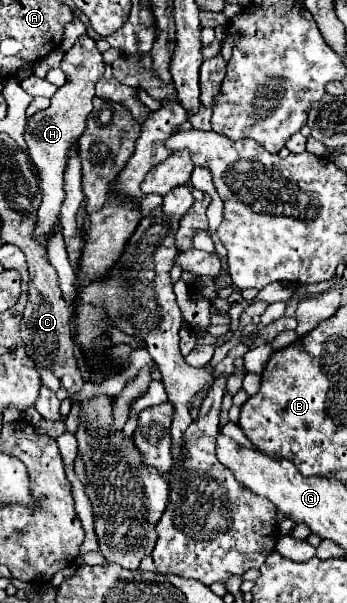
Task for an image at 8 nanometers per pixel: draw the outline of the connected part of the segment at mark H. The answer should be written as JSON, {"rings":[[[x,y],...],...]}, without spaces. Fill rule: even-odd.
{"rings":[[[83,34],[83,36],[77,38],[77,42],[71,46],[71,50],[65,52],[61,68],[71,78],[71,84],[61,86],[55,92],[55,96],[51,98],[51,106],[47,110],[33,114],[29,118],[29,124],[27,124],[27,130],[25,130],[29,156],[39,170],[39,188],[43,192],[43,202],[41,202],[41,208],[39,208],[39,222],[37,222],[37,228],[35,228],[35,238],[41,244],[45,244],[47,236],[51,234],[51,230],[57,224],[59,210],[61,210],[61,204],[63,204],[63,198],[65,198],[63,172],[65,172],[65,166],[67,166],[67,154],[69,154],[69,148],[83,134],[87,114],[91,112],[91,98],[95,96],[95,84],[99,82],[99,78],[105,72],[105,62],[103,62],[103,54],[95,46],[95,40],[89,38],[87,34]]]}

